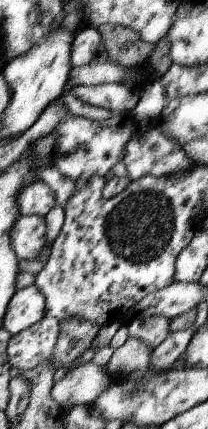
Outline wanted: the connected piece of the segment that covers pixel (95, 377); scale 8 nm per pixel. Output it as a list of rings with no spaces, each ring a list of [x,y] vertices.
[[[87,362],[61,377],[51,389],[51,396],[65,411],[82,404],[91,405],[112,379],[106,367]]]

